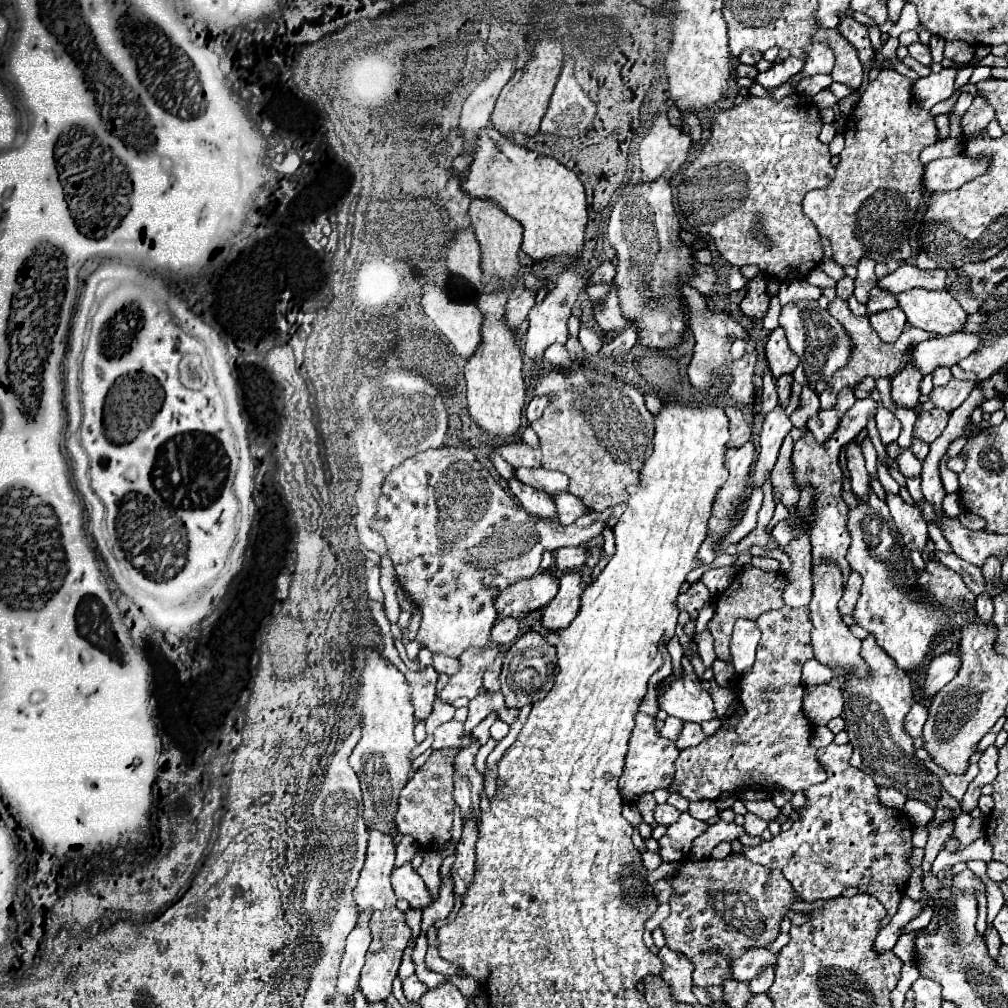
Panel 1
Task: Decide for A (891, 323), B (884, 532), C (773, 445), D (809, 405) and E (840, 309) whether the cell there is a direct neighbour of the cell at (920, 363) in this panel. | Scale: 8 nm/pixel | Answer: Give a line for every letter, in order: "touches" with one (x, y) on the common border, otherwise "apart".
A: apart
B: apart
C: apart
D: apart
E: touches (920, 342)

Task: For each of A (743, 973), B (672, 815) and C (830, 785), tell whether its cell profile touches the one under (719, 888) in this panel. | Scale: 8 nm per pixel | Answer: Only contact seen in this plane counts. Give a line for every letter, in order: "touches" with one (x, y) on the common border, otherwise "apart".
A: touches (740, 956)
B: apart
C: touches (776, 869)

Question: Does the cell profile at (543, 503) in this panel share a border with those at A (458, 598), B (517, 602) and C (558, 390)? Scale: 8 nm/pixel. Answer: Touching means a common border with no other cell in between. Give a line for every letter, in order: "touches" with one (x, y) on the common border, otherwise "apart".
A: touches (530, 512)
B: apart
C: apart

